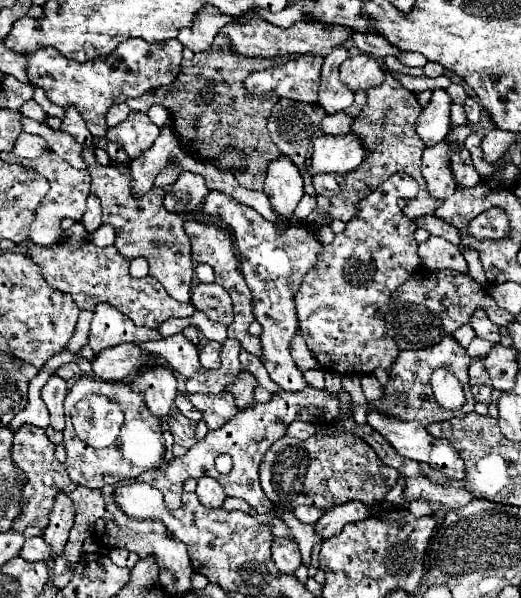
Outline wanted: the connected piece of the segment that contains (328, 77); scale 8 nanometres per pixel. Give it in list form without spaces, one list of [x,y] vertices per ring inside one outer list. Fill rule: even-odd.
[[[329,54],[325,56],[323,70],[321,70],[321,88],[319,88],[319,106],[325,114],[343,112],[353,104],[353,92],[341,84],[339,80],[339,66],[343,60]]]

